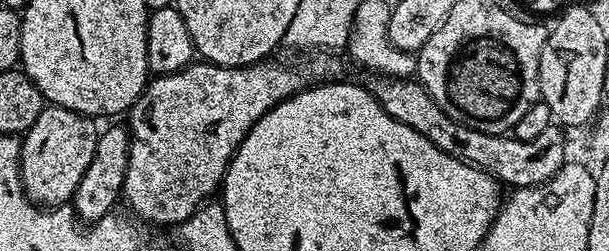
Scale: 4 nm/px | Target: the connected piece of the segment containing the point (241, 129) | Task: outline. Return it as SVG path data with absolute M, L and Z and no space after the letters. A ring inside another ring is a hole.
M310 53L307 59L288 59L284 63L275 57L249 67L217 67L214 63L195 61L182 71L160 75L147 82L142 96L128 112L130 132L130 168L124 177L122 193L133 214L150 223L181 225L211 198L222 186L228 165L244 137L268 112L286 99L319 81L331 78L334 63L326 53Z

